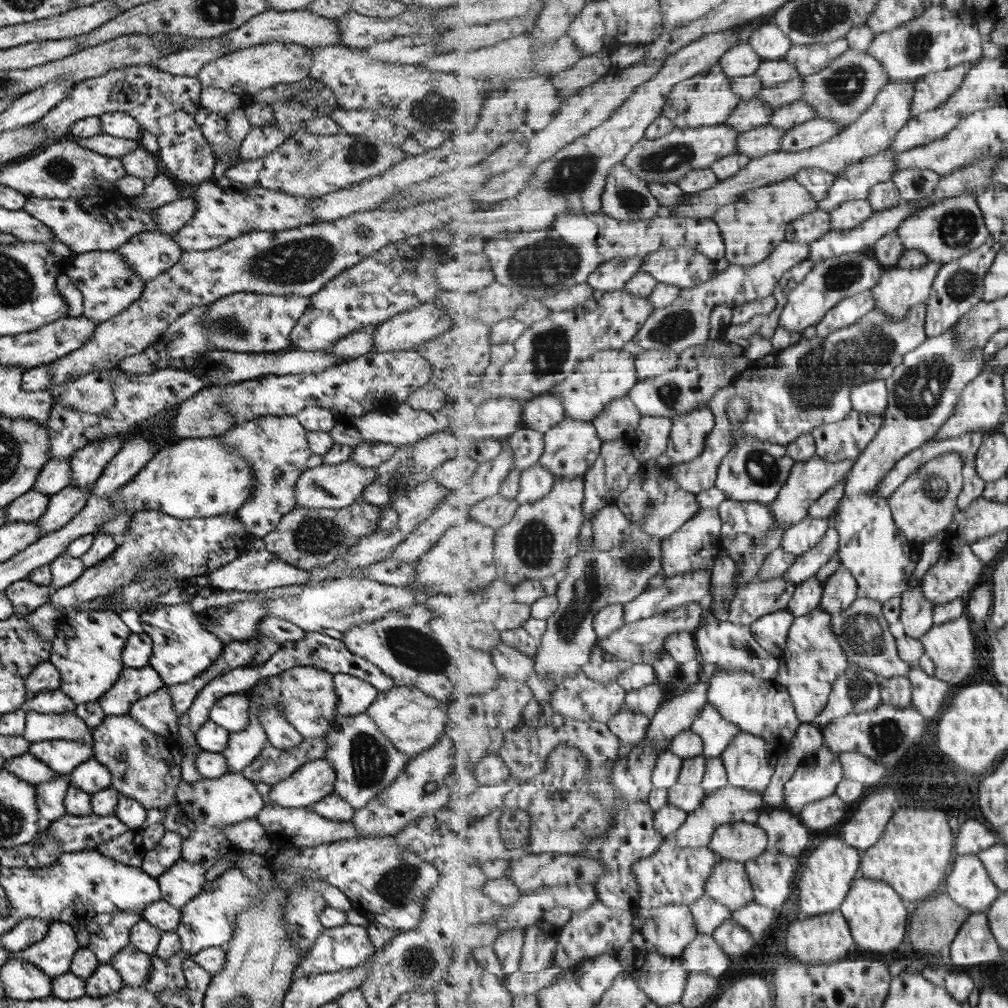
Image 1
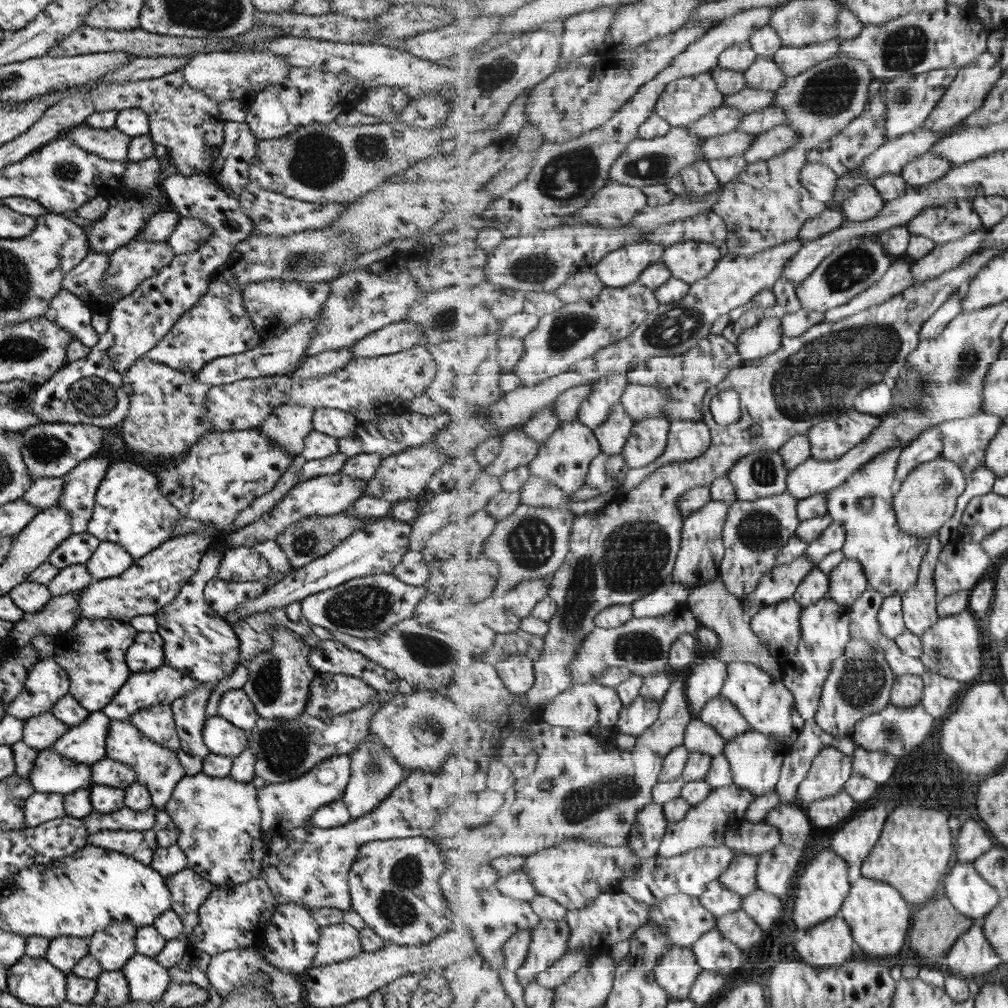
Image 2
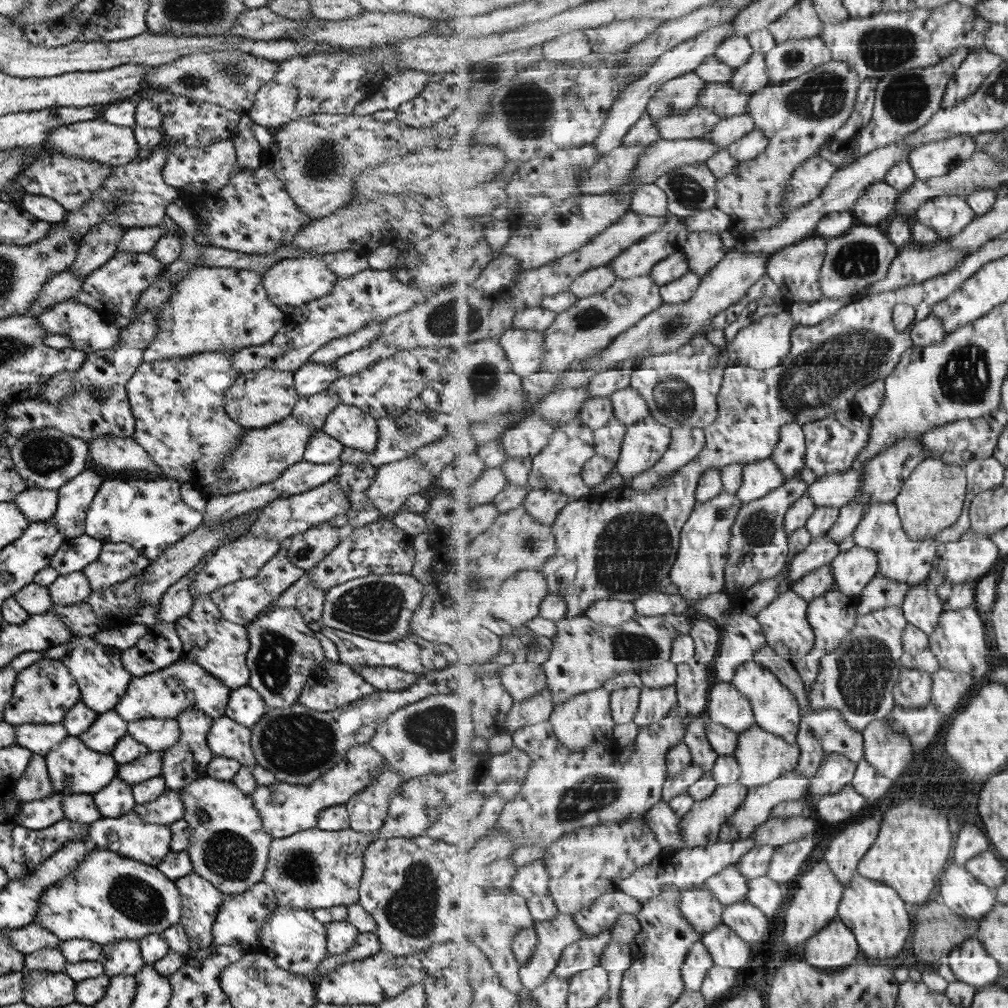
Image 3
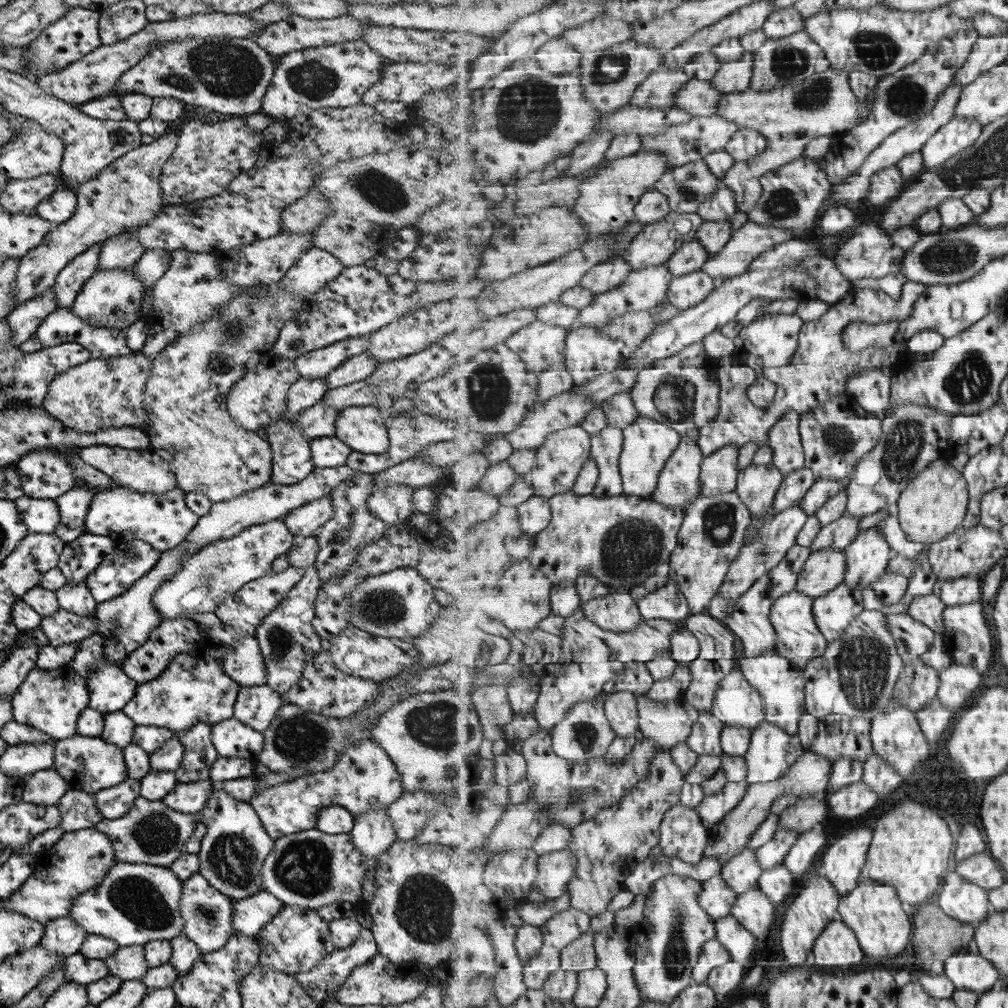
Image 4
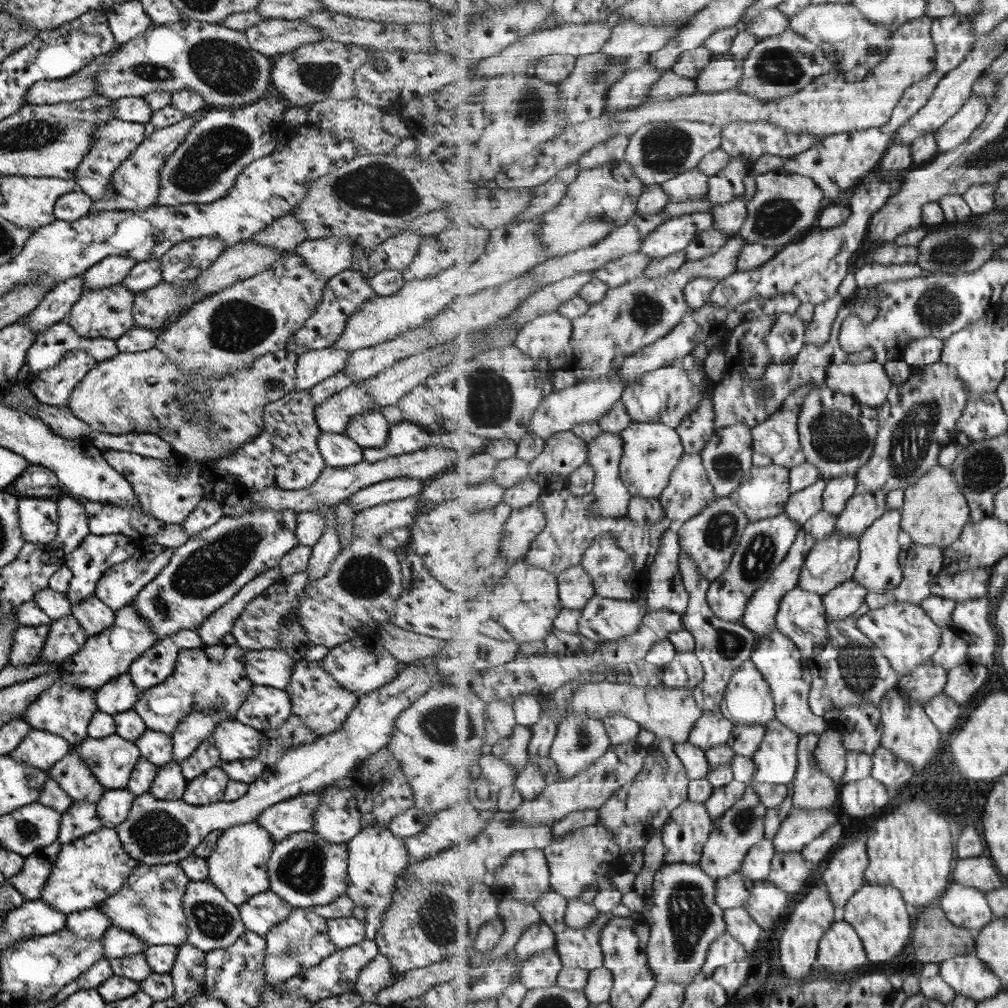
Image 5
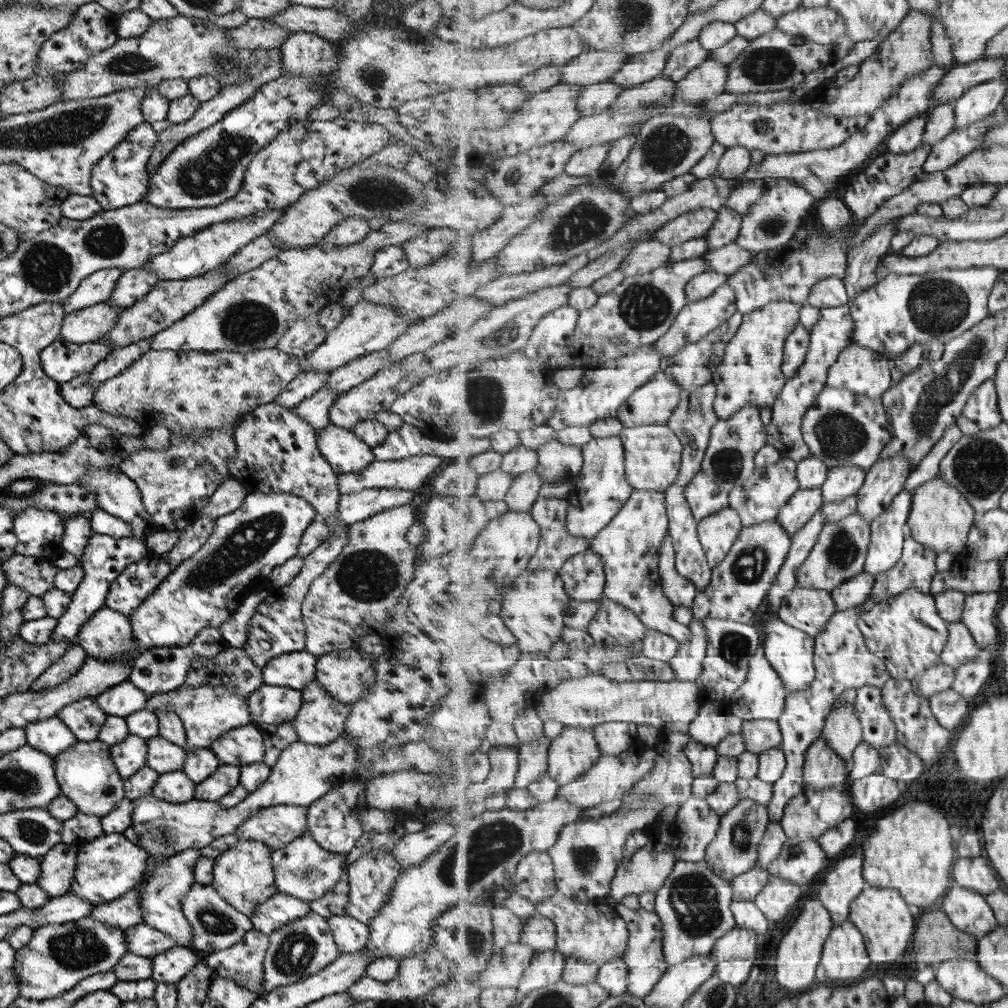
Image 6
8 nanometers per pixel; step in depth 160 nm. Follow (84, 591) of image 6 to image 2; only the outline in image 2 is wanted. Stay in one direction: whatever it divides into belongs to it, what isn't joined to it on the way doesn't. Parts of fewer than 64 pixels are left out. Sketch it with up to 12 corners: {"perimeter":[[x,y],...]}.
{"perimeter":[[71,534],[46,562],[57,570],[85,565],[99,542]]}

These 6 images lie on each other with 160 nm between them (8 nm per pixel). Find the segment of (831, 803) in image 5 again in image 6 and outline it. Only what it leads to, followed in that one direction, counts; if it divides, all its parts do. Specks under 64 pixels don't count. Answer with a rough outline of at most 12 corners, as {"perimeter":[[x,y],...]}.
{"perimeter":[[821,736],[806,754],[813,790],[850,782],[848,765]]}

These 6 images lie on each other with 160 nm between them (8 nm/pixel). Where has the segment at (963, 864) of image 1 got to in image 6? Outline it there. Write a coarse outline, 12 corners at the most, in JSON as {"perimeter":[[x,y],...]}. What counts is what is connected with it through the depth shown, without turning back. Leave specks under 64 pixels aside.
{"perimeter":[[956,883],[942,908],[979,941],[999,925],[985,895]]}

